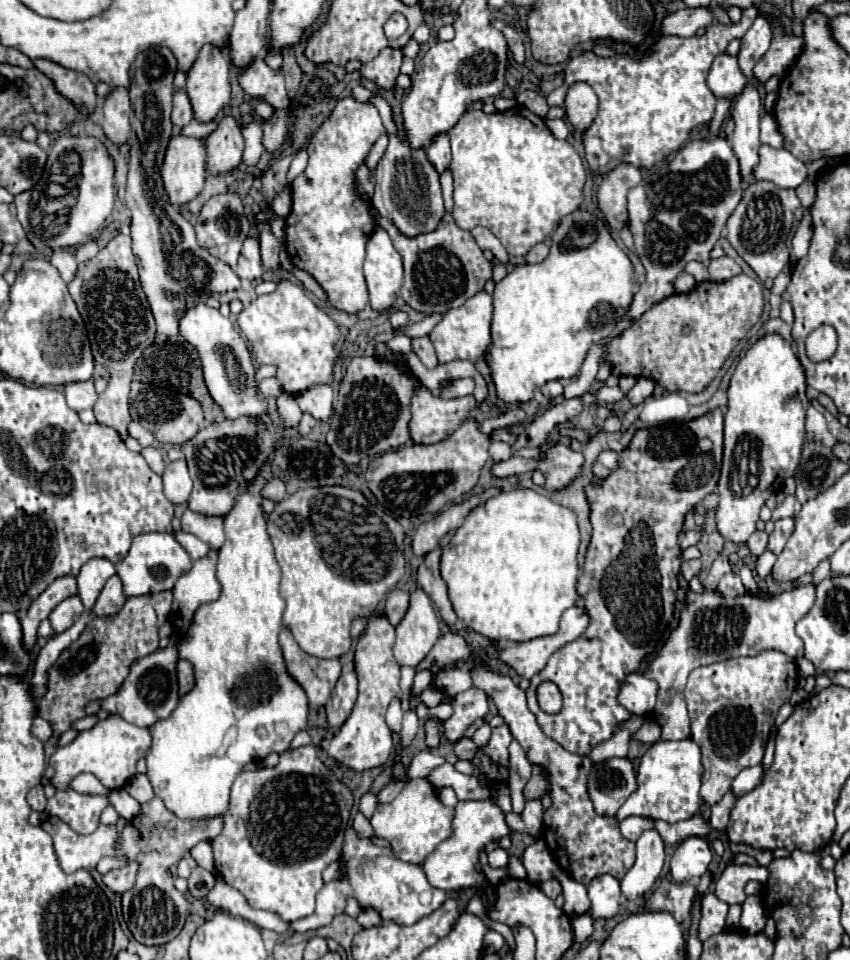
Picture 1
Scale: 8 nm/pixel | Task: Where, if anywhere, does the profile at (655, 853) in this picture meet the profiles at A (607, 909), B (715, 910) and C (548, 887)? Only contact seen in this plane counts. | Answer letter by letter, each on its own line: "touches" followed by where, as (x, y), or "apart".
A: touches (620, 889)
B: apart
C: apart

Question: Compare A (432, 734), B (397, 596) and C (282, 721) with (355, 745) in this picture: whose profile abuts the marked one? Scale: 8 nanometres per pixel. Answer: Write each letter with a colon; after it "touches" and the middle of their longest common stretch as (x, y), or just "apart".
A: apart
B: touches (387, 618)
C: apart

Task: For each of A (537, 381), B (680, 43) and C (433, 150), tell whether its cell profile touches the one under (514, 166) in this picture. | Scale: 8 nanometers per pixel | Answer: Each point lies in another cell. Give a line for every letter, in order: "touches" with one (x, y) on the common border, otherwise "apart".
A: touches (562, 220)
B: touches (585, 163)
C: touches (450, 150)

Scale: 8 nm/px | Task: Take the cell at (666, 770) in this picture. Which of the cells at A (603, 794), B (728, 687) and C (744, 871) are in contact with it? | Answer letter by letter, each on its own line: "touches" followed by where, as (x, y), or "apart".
A: touches (630, 794)
B: touches (701, 769)
C: apart

